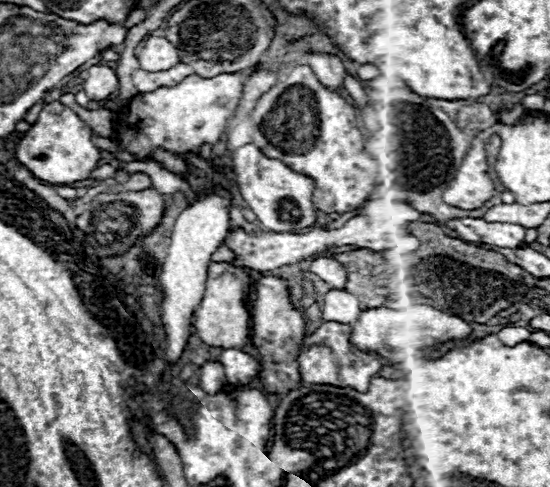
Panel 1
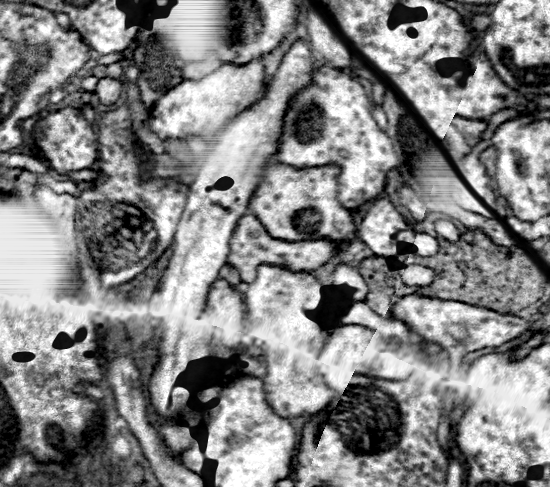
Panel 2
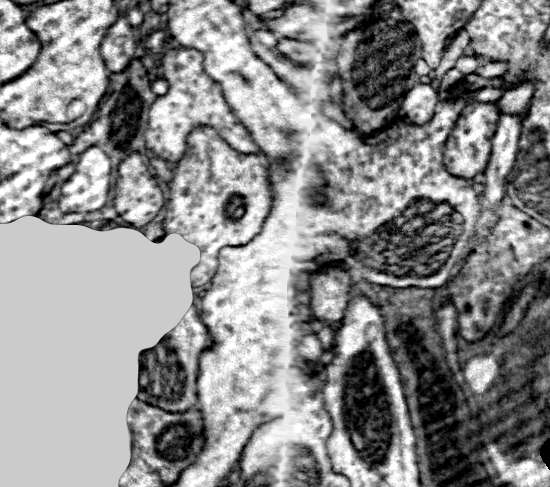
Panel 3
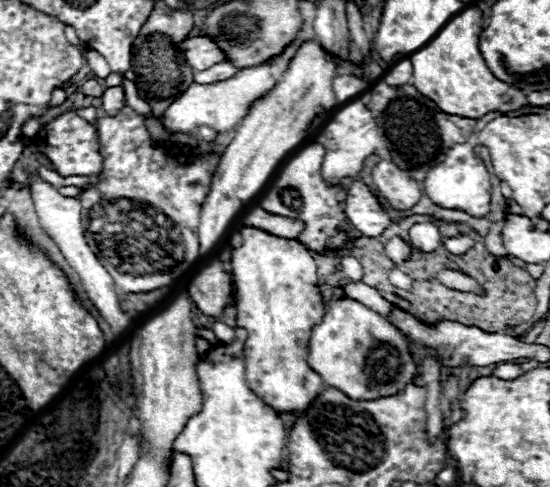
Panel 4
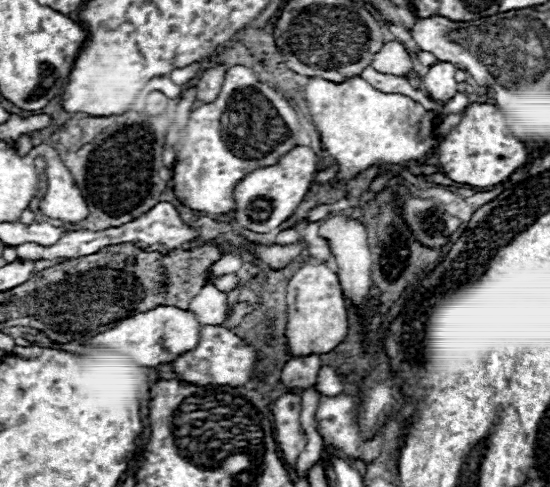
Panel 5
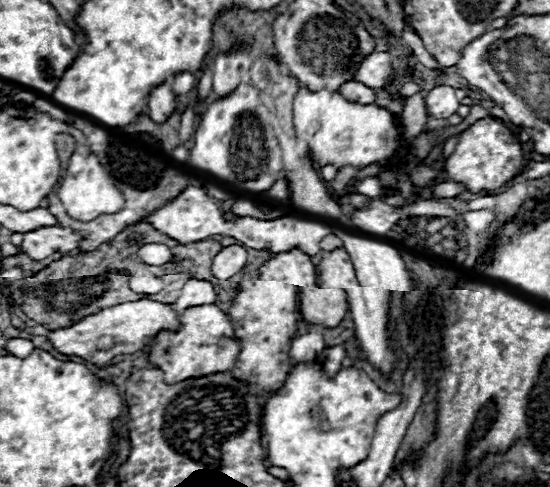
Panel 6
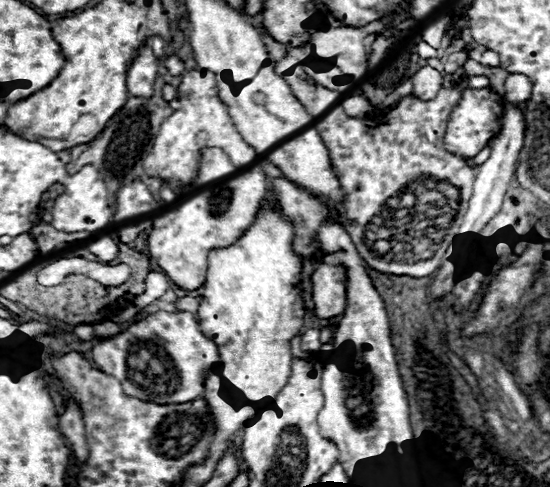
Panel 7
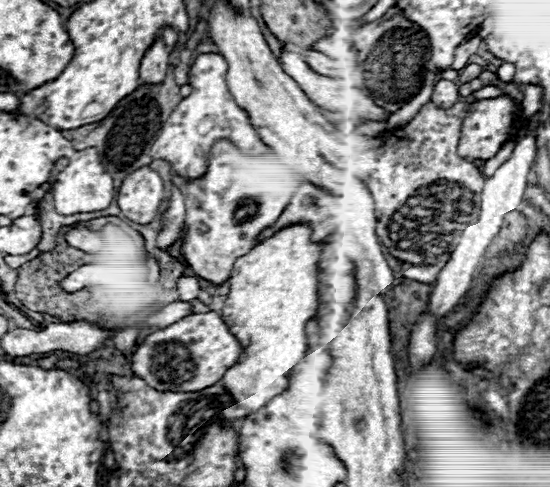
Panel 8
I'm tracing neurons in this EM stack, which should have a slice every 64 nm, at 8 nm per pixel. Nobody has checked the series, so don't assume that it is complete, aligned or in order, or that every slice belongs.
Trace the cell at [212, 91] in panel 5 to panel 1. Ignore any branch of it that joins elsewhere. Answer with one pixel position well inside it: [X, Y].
[331, 70]

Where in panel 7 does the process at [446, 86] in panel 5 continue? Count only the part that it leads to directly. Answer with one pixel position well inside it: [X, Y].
[426, 83]

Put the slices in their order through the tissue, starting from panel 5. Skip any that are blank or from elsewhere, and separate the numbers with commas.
5, 1, 6, 2, 4, 8, 7, 3

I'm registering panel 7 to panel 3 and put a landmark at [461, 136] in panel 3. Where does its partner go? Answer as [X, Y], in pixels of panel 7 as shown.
[465, 116]

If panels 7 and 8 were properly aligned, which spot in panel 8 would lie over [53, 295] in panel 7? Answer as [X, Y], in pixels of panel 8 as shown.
[73, 303]

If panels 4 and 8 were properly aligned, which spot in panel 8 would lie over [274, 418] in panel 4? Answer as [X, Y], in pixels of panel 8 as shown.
[255, 417]

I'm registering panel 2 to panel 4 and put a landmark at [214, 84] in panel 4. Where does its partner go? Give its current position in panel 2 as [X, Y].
[209, 78]

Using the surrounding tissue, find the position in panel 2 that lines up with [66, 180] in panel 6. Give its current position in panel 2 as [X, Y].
[489, 190]

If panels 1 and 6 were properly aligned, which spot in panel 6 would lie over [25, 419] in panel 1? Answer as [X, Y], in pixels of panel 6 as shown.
[532, 383]

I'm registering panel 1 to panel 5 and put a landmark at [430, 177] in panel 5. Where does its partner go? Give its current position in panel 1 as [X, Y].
[111, 175]

